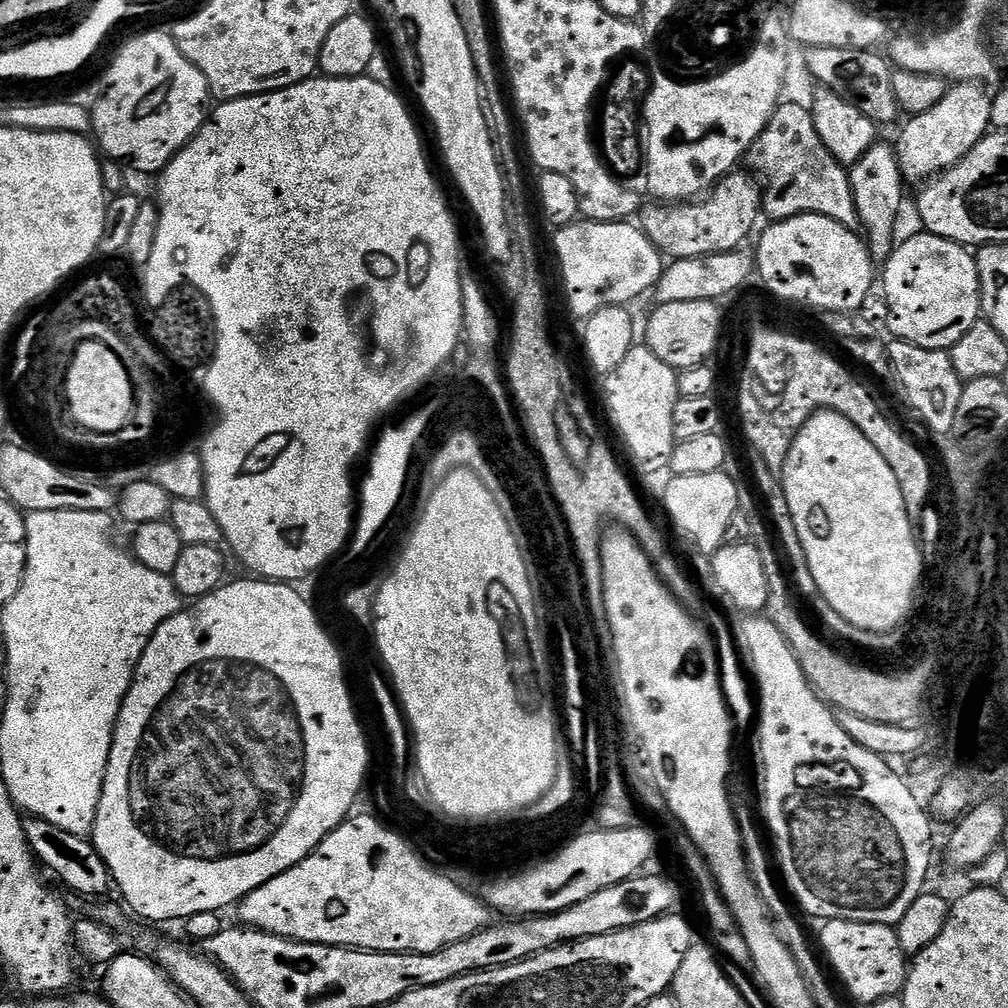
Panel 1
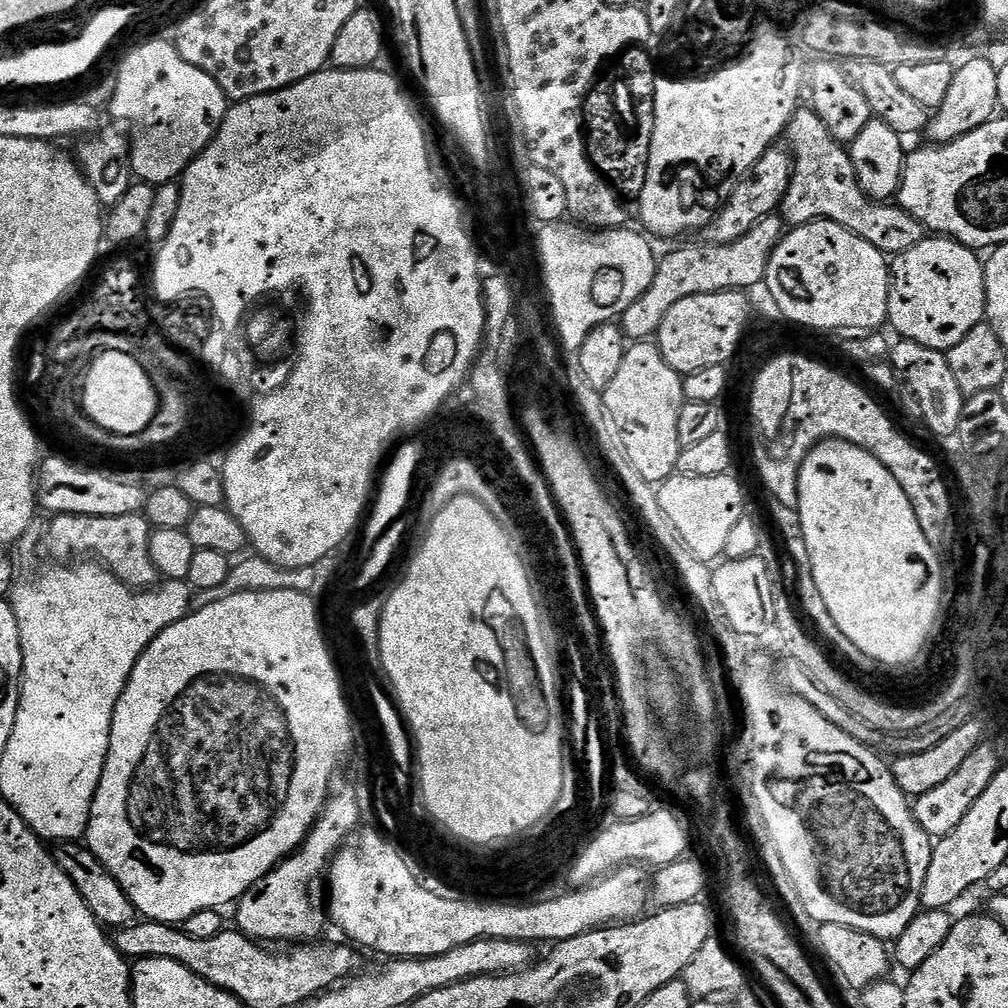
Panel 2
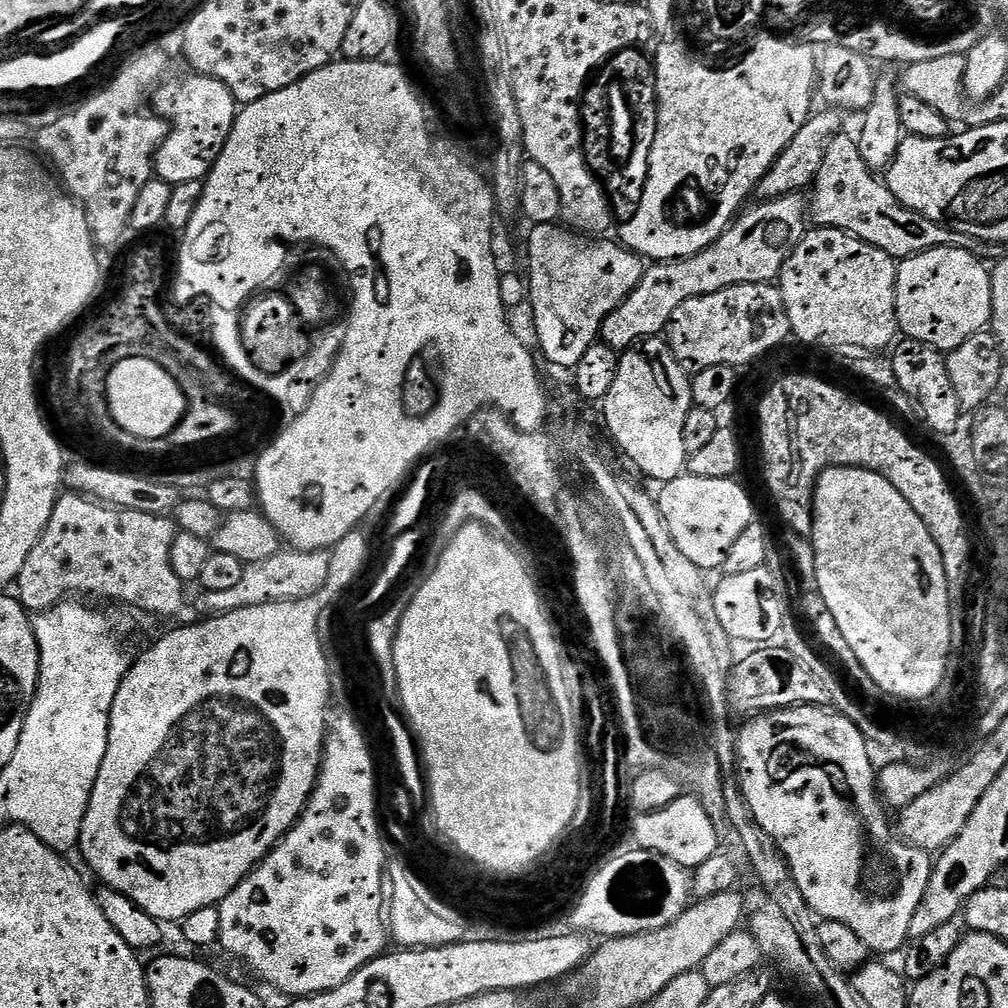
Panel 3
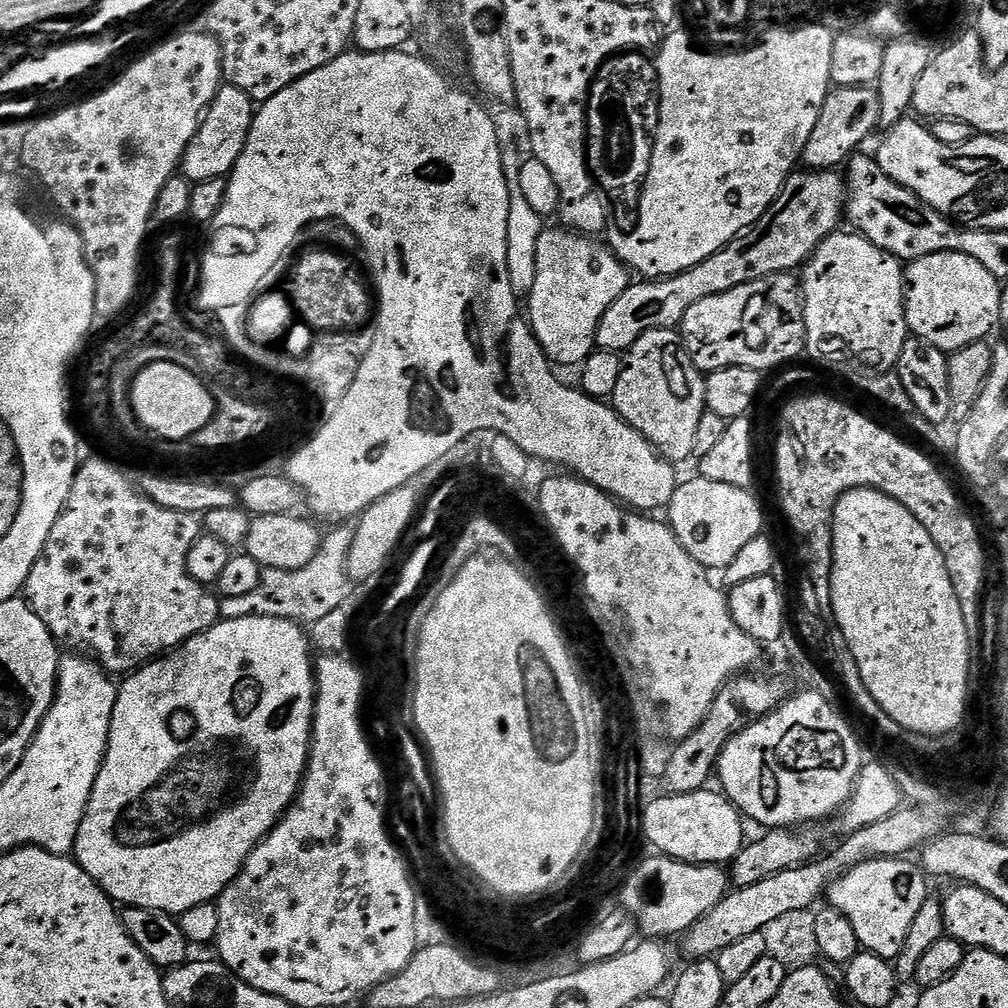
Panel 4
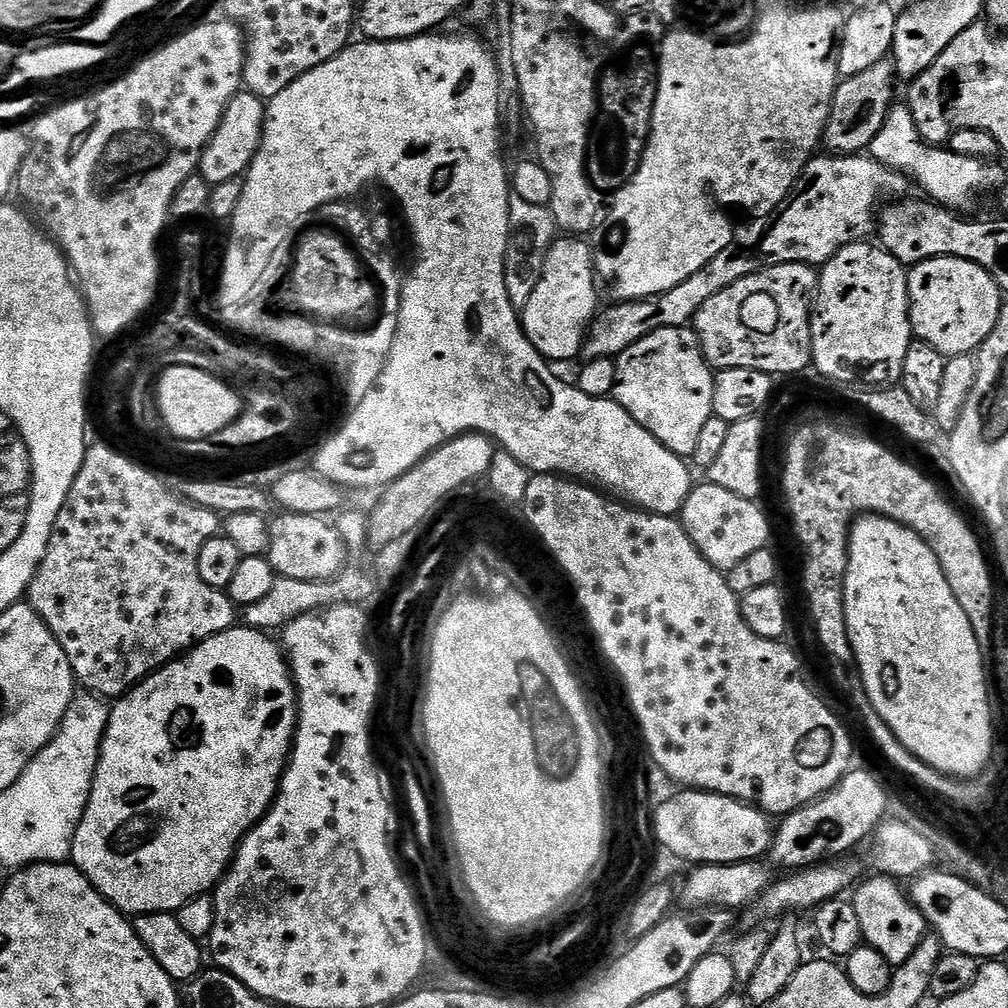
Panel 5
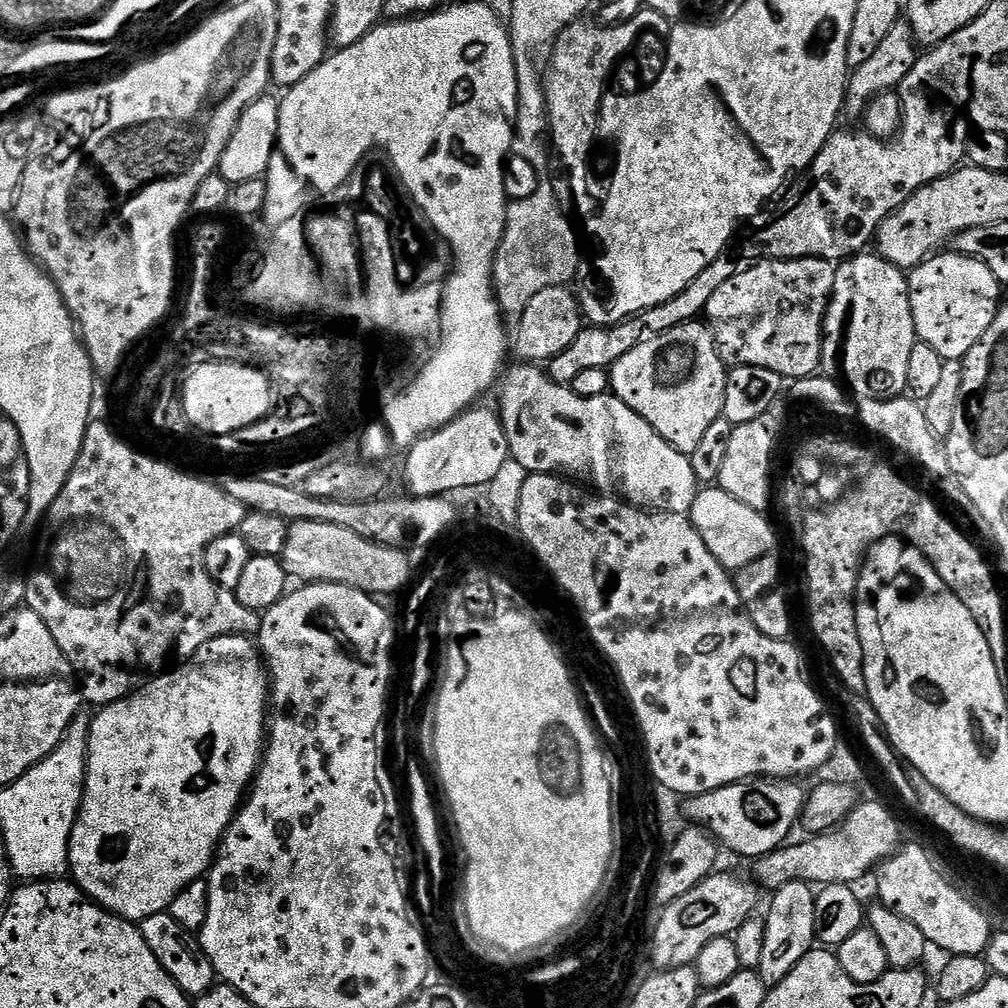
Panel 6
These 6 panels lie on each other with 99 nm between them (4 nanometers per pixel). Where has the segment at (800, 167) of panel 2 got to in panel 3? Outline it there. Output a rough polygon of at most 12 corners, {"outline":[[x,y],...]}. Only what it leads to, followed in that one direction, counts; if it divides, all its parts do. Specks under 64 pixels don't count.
{"outline":[[835,136],[810,200],[811,219],[893,258],[973,240],[902,206]]}

